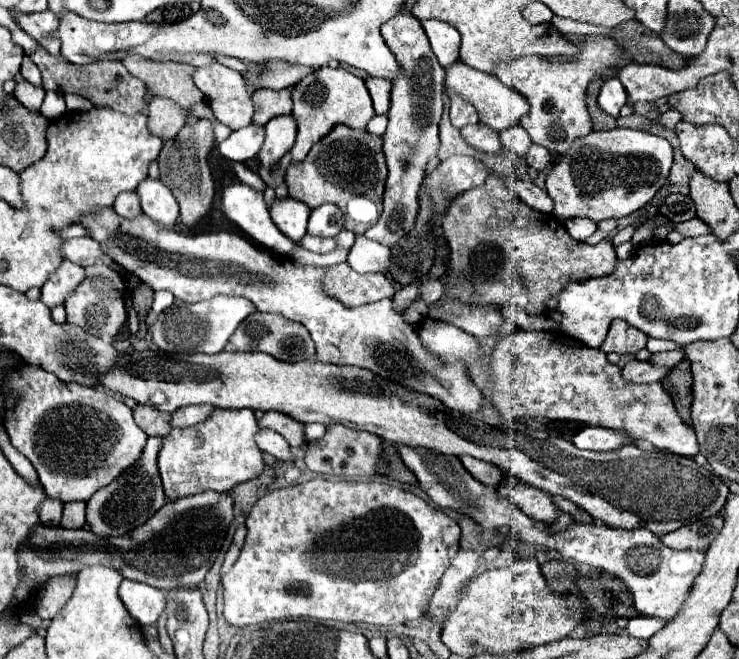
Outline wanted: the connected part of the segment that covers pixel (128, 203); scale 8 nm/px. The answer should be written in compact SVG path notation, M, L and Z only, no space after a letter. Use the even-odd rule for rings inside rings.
M124 191L116 197L114 201L114 211L120 215L120 217L136 217L140 213L140 201L138 201L138 195L134 191Z

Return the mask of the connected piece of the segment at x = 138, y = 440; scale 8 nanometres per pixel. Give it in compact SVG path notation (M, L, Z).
M24 365L20 371L10 373L8 387L4 427L14 447L34 465L48 497L62 503L88 501L98 489L112 483L122 471L126 471L140 459L148 435L134 423L132 409L108 391L100 387L96 389L76 383L62 383L56 375L36 365Z

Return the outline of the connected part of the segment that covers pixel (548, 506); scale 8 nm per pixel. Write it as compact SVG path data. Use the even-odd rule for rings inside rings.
M516 485L516 487L512 487L510 499L522 509L524 515L528 515L534 521L552 523L560 515L560 511L556 509L556 505L550 499L550 493L544 493L536 487Z

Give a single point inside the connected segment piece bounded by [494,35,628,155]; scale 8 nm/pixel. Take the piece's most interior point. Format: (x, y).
(558, 116)

